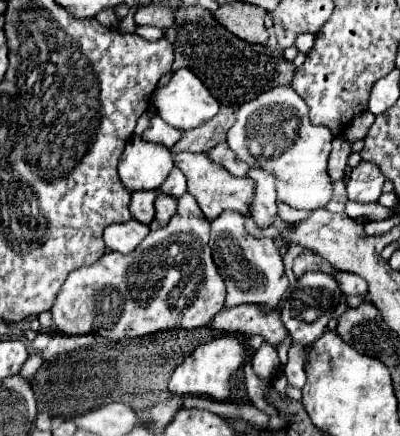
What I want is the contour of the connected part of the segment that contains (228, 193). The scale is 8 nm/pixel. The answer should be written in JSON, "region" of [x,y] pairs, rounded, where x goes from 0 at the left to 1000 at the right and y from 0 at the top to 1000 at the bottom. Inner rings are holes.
{"region":[[[448,351],[438,360],[438,378],[463,397],[468,406],[468,438],[493,456],[513,502],[533,511],[558,484],[588,484],[618,502],[628,502],[628,470],[638,456],[638,415],[628,406],[588,406],[578,401],[558,378],[528,369],[513,356],[498,351]]]}

